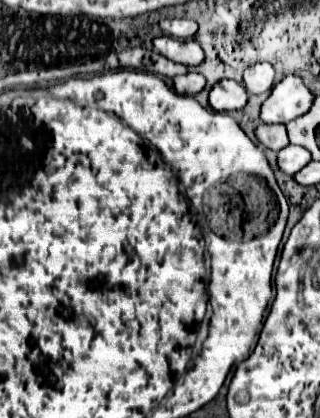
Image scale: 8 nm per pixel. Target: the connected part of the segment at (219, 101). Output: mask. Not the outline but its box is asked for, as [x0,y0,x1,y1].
[210,80,248,112]

